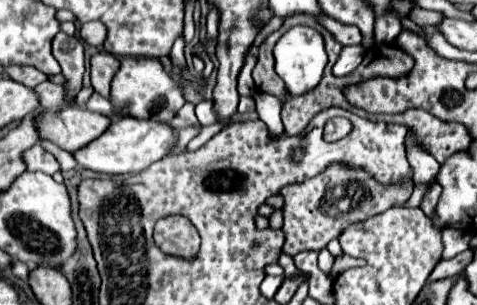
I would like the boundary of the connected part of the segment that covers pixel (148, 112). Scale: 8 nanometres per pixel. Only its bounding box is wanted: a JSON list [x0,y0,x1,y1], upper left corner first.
[110,57,186,123]

